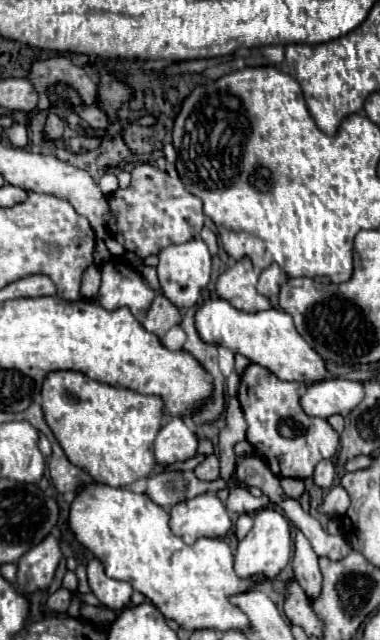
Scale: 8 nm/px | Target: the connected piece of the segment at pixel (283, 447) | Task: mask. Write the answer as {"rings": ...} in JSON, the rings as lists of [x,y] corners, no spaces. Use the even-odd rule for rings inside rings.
{"rings":[[[251,363],[241,377],[239,401],[249,425],[247,441],[259,451],[269,469],[281,479],[311,477],[315,465],[325,457],[331,459],[339,447],[339,435],[325,419],[309,417],[303,413],[299,397],[305,393],[305,389],[305,383],[279,381],[269,369],[255,363]],[[323,447],[327,447],[327,453]]]}

